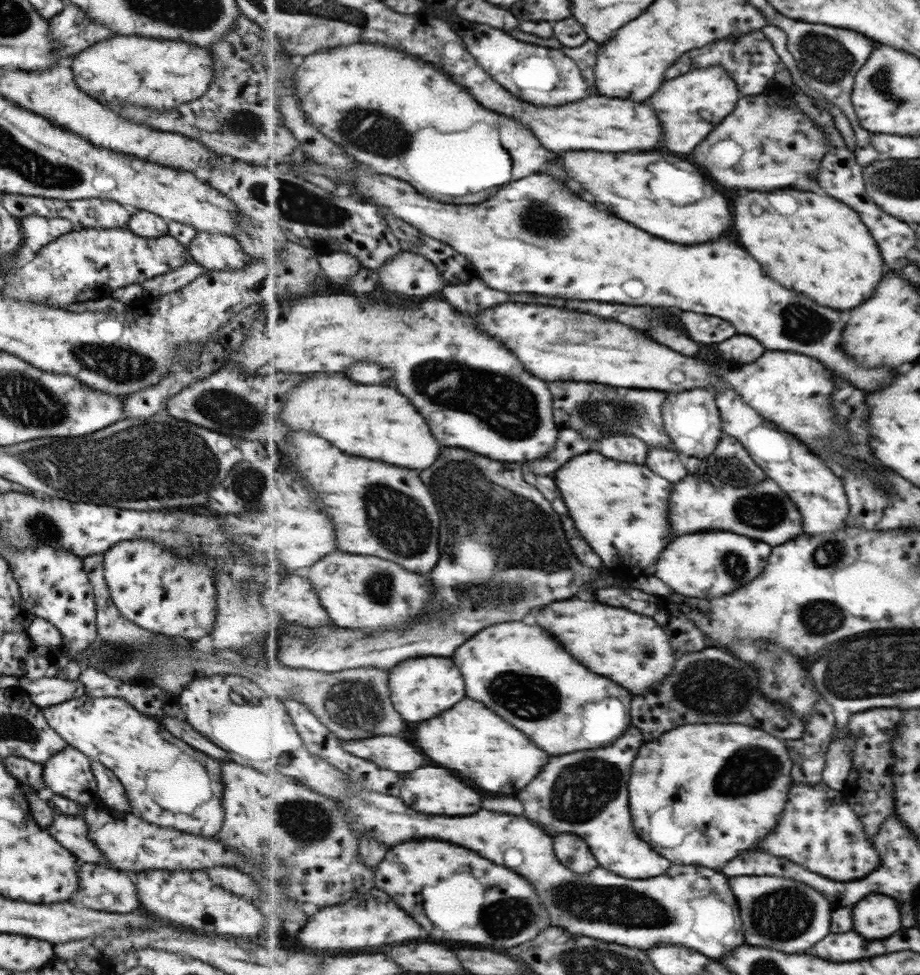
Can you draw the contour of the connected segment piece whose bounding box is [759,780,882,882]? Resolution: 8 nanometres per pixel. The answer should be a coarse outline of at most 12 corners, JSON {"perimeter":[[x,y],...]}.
{"perimeter":[[793,782],[759,842],[839,882],[882,864],[846,790]]}

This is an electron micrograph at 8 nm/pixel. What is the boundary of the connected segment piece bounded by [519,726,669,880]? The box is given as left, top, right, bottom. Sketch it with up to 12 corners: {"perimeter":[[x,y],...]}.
{"perimeter":[[643,734],[553,757],[519,794],[623,878],[667,874],[634,829]]}

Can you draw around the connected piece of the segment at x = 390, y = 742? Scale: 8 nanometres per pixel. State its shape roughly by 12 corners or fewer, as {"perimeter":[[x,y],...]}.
{"perimeter":[[397,736],[340,739],[347,752],[395,772],[425,766]]}

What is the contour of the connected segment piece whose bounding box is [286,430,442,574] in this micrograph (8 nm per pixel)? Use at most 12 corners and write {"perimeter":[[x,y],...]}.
{"perimeter":[[291,430],[286,462],[339,551],[432,572],[441,514],[421,471]]}

